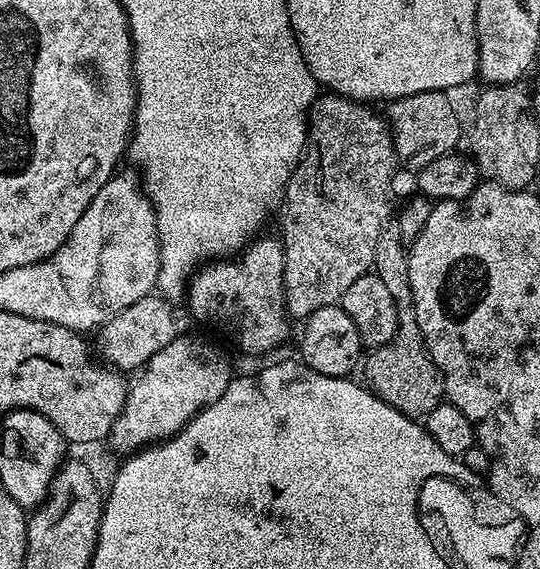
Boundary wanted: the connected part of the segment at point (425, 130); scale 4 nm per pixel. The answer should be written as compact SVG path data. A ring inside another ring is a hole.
M428 91L427 93L411 93L407 97L392 100L388 104L387 126L390 135L393 136L397 162L402 168L420 169L431 161L458 150L457 142L461 139L461 119L457 116L457 111L453 108L453 103L449 98L450 96L444 91Z

